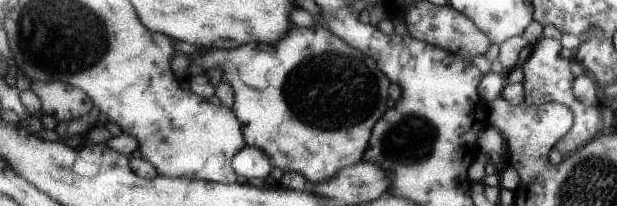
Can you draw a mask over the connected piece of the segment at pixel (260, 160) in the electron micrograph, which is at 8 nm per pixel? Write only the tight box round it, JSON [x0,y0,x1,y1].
[235,146,274,182]

